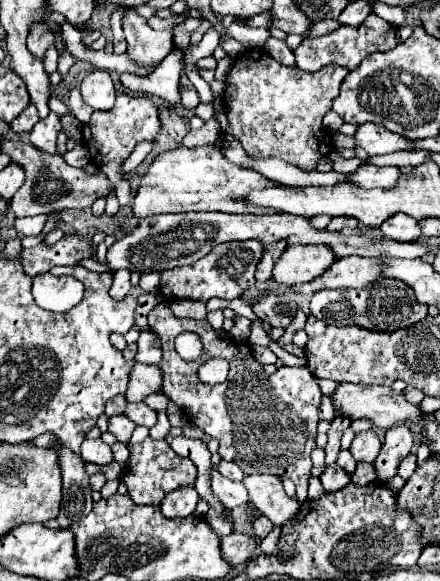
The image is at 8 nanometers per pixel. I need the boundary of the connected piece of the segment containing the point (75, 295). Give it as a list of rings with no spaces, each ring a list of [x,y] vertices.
[[[44,272],[34,276],[32,294],[40,308],[52,312],[68,312],[82,300],[84,284],[74,276],[52,276]]]

